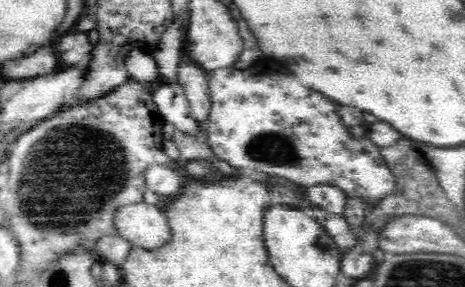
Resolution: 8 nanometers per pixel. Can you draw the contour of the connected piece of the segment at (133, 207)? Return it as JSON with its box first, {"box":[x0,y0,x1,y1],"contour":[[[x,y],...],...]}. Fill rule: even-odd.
{"box":[114,201,171,249],"contour":[[[143,201],[120,206],[114,213],[114,225],[118,230],[118,235],[122,239],[128,240],[135,248],[158,249],[171,239],[170,225],[168,225],[168,220],[164,217],[159,204],[146,204]]]}

